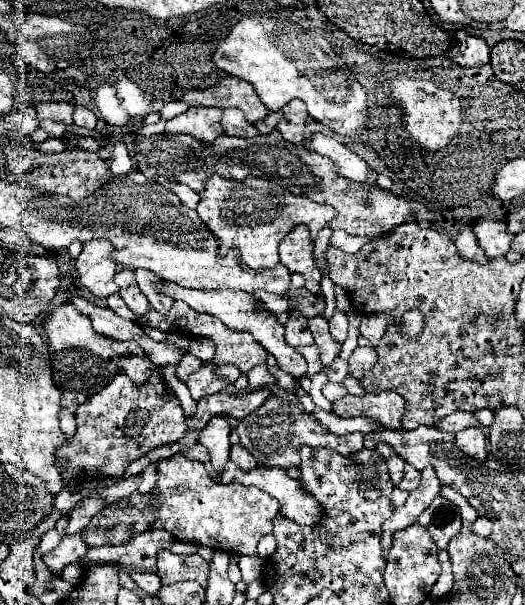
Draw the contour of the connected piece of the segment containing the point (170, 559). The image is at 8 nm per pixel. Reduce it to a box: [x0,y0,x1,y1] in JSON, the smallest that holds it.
[157,549,209,587]

